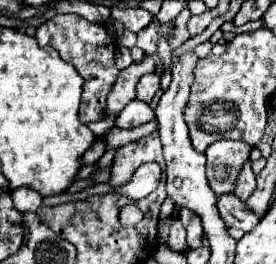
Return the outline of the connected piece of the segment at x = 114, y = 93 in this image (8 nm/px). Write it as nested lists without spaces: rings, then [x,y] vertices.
[[[145,56],[141,62],[135,62],[131,64],[129,68],[121,70],[119,72],[119,78],[117,82],[113,84],[109,96],[107,96],[107,112],[105,112],[105,118],[117,118],[119,112],[131,102],[135,100],[135,86],[139,82],[141,76],[145,74],[151,74],[155,72],[155,60],[153,56]]]

